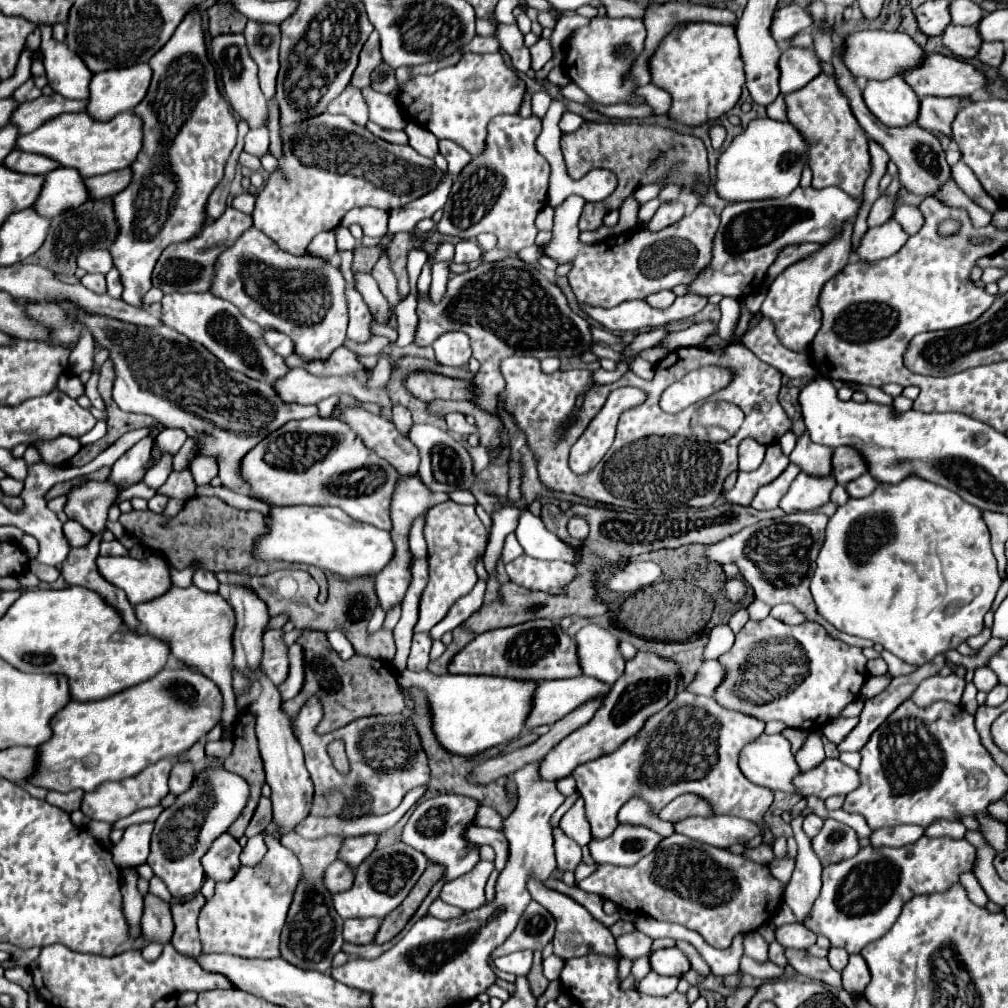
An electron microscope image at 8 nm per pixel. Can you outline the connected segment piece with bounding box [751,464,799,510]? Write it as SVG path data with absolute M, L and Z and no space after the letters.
M789 464L789 468L777 480L773 480L773 484L767 484L767 486L759 488L759 492L753 498L751 506L757 508L757 510L775 508L779 504L779 500L783 498L783 494L787 492L787 488L791 486L791 482L795 480L797 474L799 474L799 468L795 468L795 464Z

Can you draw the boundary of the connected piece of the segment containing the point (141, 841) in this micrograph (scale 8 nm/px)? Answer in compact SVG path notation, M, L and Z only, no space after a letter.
M133 824L123 832L123 838L113 846L113 860L119 868L131 868L145 864L149 856L149 840L151 840L153 824Z

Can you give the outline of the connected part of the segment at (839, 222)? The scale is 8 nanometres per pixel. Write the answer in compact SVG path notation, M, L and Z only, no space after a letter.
M795 188L785 198L735 202L721 212L721 222L713 238L713 256L707 270L687 284L687 294L731 296L743 300L759 290L767 268L775 262L777 252L789 244L819 242L827 244L843 232L847 220L855 220L863 198L851 198L841 188Z

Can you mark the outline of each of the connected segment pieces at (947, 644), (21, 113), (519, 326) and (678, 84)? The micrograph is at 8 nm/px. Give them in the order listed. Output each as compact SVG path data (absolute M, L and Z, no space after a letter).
M909 476L909 478L901 480L899 484L879 484L875 488L875 492L869 494L867 498L859 498L859 500L849 498L847 504L839 506L837 512L833 514L833 518L827 524L825 542L823 542L823 548L821 548L819 558L817 558L817 570L811 578L811 594L813 594L813 600L817 604L817 612L829 624L833 624L837 630L841 630L845 634L869 638L875 644L881 644L891 654L899 656L903 662L915 664L915 666L927 664L937 654L943 654L947 650L955 650L967 638L977 636L983 630L983 616L991 608L999 586L1001 586L1001 576L997 572L997 560L995 560L993 550L991 550L989 530L987 530L987 526L981 518L981 510L967 504L955 492L951 492L951 490L939 486L939 484L921 480L917 476Z
M59 94L53 96L39 96L37 100L19 104L11 114L11 124L17 126L19 134L33 132L43 122L63 114L63 112L83 112L87 100L65 100Z
M519 256L485 262L469 272L453 276L441 304L433 304L427 296L419 298L417 316L419 328L415 342L419 346L431 346L441 334L451 330L469 334L473 356L481 364L475 374L475 388L479 392L475 404L493 414L497 414L497 396L505 388L499 370L503 358L533 356L543 360L555 356L561 360L577 360L577 356L587 352L593 344L587 320L573 314L561 288Z
M693 22L677 26L651 58L653 84L671 92L673 104L669 114L683 124L705 124L731 110L745 84L743 58L739 56L739 42L733 26Z

